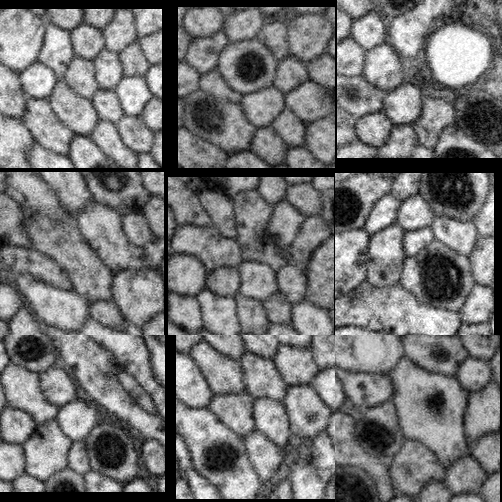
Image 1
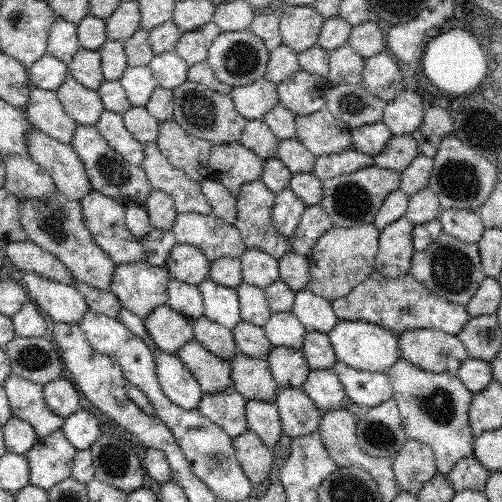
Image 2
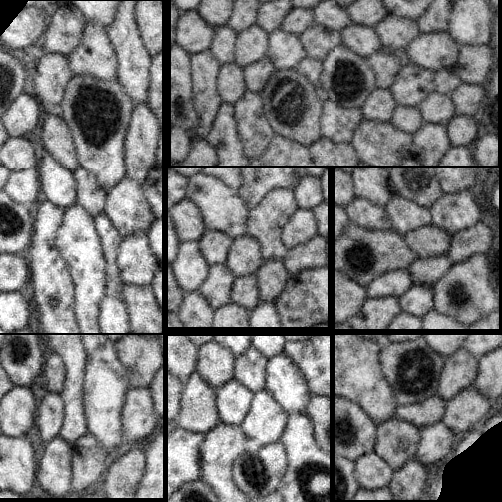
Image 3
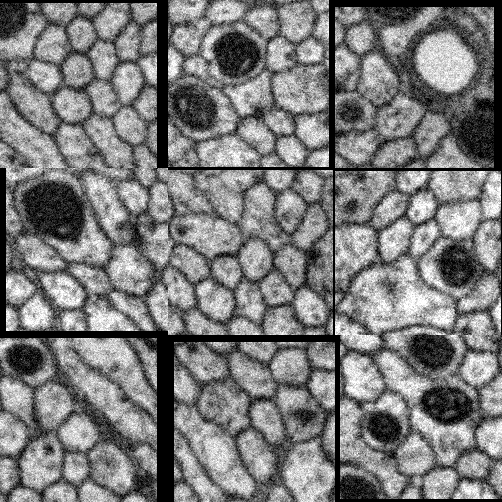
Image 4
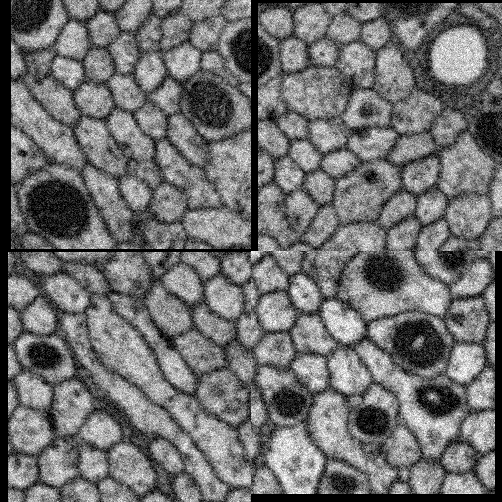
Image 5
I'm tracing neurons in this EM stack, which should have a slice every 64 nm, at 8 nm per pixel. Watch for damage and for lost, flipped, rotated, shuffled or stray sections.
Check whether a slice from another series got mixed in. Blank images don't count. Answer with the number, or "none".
none

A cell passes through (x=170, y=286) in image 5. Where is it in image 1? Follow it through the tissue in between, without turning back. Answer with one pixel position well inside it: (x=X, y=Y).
(x=184, y=311)

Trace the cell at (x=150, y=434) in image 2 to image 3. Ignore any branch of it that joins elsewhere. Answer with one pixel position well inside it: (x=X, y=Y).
(x=54, y=288)

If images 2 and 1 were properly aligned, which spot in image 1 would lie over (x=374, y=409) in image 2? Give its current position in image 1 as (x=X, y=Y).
(x=371, y=408)

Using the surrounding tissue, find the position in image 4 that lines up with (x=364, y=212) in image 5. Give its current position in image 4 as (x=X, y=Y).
(x=355, y=212)

